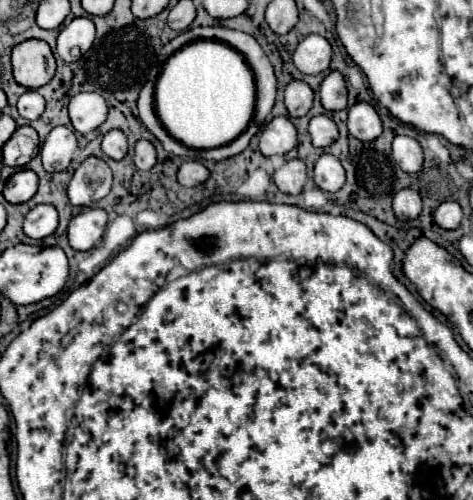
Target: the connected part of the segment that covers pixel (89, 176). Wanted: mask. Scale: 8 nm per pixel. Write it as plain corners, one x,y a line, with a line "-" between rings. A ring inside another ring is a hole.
86,158
68,184
68,198
74,206
88,206
102,200
112,188
112,172
100,158

